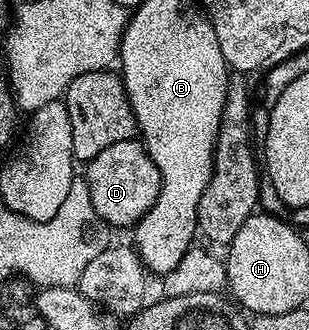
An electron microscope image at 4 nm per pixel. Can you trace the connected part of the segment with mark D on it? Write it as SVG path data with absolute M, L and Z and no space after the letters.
M139 138L118 141L118 145L110 145L98 153L98 157L87 160L88 175L86 182L90 189L90 201L94 201L94 209L98 217L107 223L109 228L135 228L136 222L143 217L158 201L160 192L160 174L158 165L150 161L150 153L144 148Z

